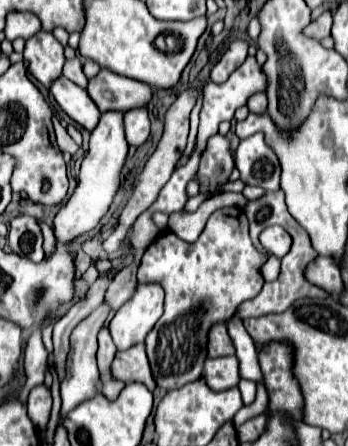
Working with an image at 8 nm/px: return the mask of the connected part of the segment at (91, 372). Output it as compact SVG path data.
M103 301L91 315L87 315L71 333L69 337L69 355L67 355L67 363L65 363L65 379L61 381L61 399L63 399L63 407L61 407L61 417L65 413L69 413L73 407L77 407L81 401L91 399L97 393L97 381L99 381L99 369L97 369L97 361L95 361L95 353L97 353L97 333L103 327L107 315L109 315L109 305Z

